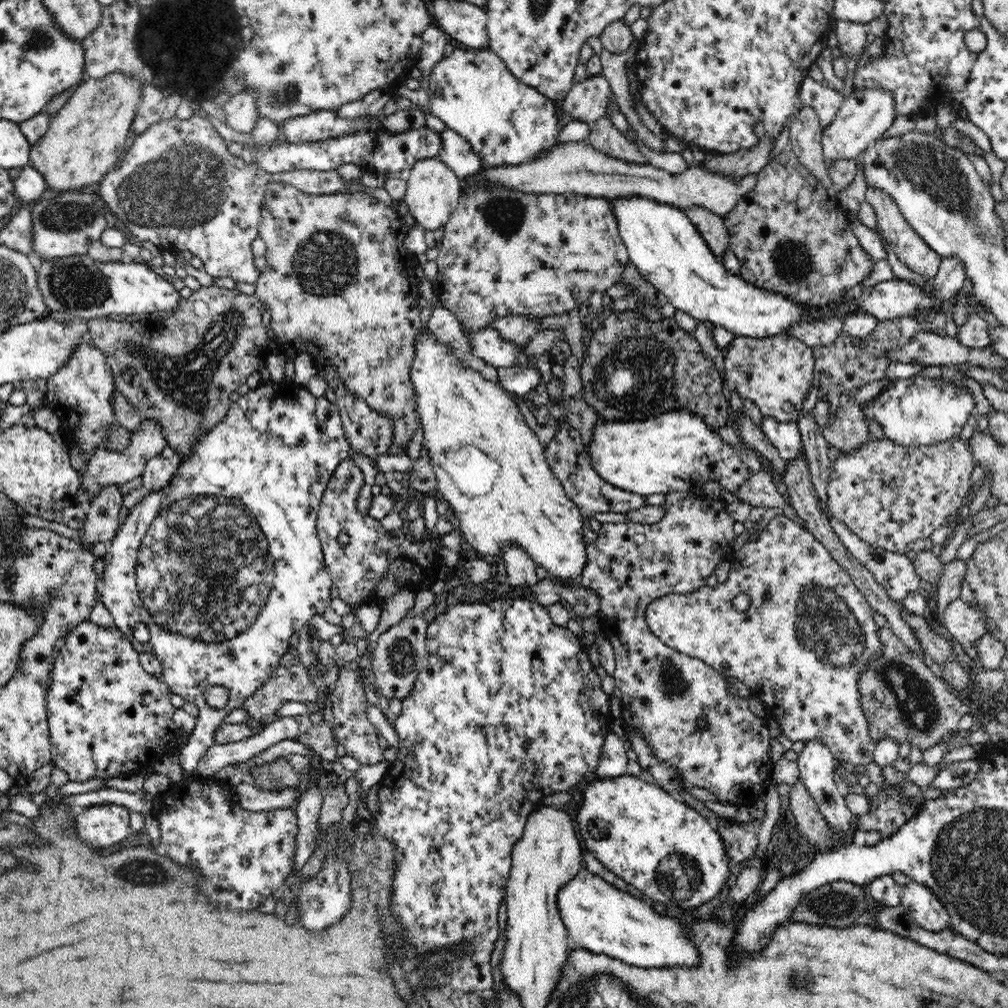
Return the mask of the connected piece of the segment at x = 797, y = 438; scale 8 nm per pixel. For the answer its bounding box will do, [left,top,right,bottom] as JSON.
[761,416,804,461]

